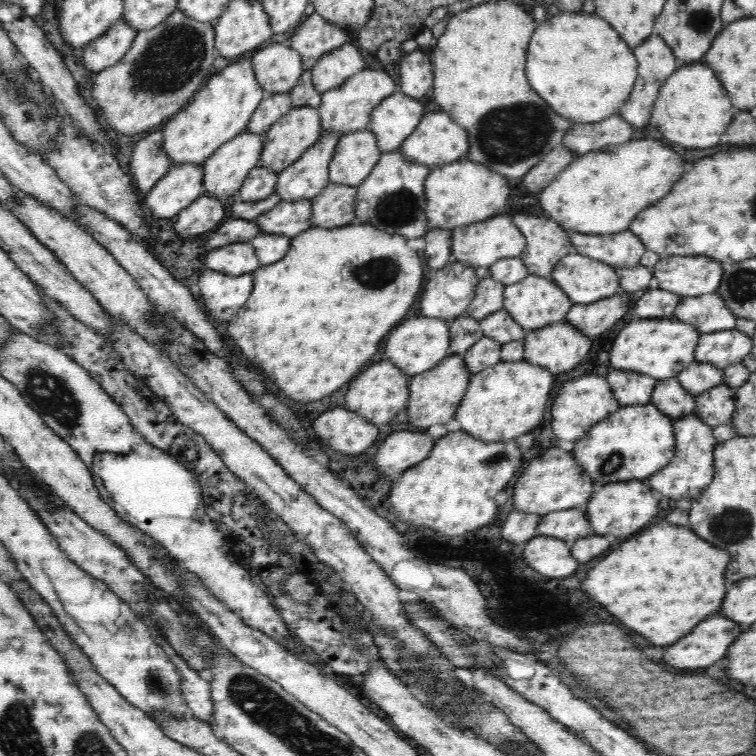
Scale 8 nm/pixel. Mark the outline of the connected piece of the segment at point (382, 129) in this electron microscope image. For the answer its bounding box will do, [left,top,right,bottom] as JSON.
[369,88,424,153]

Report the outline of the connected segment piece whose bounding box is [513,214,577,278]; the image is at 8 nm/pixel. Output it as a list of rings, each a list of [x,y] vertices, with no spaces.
[[[518,214],[513,222],[527,242],[521,258],[529,274],[550,277],[563,257],[577,253],[568,234],[550,218]]]

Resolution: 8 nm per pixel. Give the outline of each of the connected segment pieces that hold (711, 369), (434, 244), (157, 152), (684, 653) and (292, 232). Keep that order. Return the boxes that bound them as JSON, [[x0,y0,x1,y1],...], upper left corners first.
[[678,361,723,397],[425,228,452,274],[129,128,172,199],[664,616,740,670],[255,200,313,239]]

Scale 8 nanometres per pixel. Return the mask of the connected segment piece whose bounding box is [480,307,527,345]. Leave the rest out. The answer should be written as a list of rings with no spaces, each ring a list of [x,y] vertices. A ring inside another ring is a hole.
[[[504,307],[486,317],[485,320],[480,322],[480,327],[488,338],[493,338],[499,344],[503,345],[512,342],[512,340],[525,338],[527,332],[512,319],[510,313]]]

